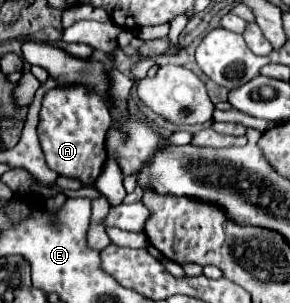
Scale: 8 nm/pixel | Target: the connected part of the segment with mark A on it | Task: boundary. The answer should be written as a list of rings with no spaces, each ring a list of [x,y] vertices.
[[[82,85],[50,89],[42,99],[38,123],[38,137],[48,167],[60,173],[60,177],[78,179],[84,187],[96,187],[94,183],[106,163],[104,137],[110,121],[108,107],[94,91],[88,91]]]

